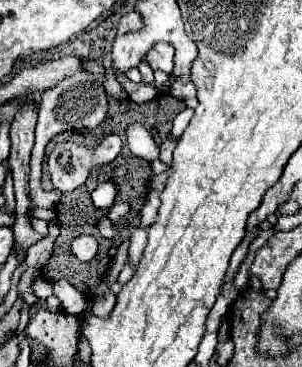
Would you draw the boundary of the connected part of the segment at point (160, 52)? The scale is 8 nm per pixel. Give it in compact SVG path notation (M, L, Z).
M157 43L147 55L145 55L145 61L157 71L165 71L165 73L171 73L173 71L173 55L175 55L175 47L169 45L169 43Z

